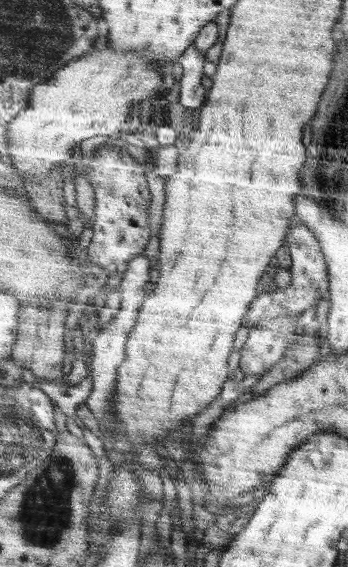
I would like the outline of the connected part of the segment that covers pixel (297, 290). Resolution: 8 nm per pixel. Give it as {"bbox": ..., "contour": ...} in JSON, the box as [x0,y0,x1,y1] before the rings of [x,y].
{"bbox":[245,221,331,330],"contour":[[[299,221],[290,229],[287,238],[291,249],[293,265],[290,270],[293,273],[292,283],[285,289],[277,289],[272,294],[259,294],[254,300],[252,309],[248,313],[245,323],[249,323],[249,328],[254,330],[260,327],[266,320],[278,320],[280,318],[298,318],[300,313],[311,310],[318,306],[320,300],[328,296],[331,289],[330,266],[328,265],[325,253],[322,249],[320,239],[314,235],[314,231],[308,227],[304,221]]]}

